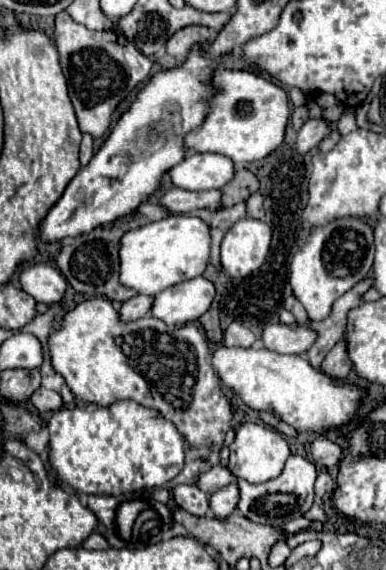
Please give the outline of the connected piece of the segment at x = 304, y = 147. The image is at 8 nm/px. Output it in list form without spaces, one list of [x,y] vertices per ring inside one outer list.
[[[310,119],[302,125],[302,129],[298,131],[296,143],[292,147],[292,151],[296,155],[306,155],[310,149],[314,149],[336,125],[334,123],[324,123],[324,119]]]

